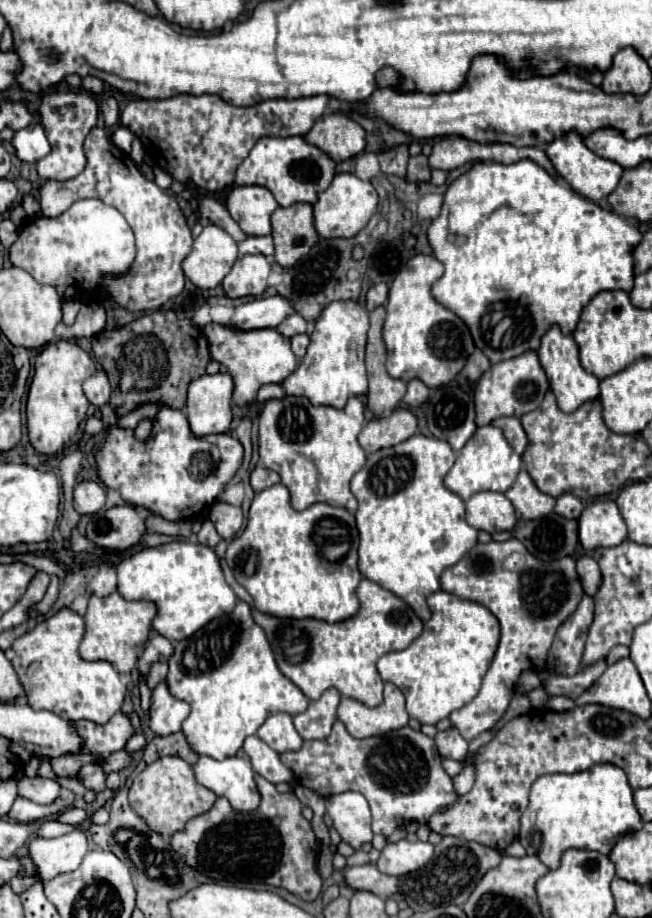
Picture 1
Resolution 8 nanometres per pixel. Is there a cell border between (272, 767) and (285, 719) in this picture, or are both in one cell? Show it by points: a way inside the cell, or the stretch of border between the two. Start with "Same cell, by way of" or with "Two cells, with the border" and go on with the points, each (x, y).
Two cells, with the border (257, 735), (258, 738), (261, 738), (268, 746), (270, 746), (270, 748), (273, 748), (274, 750), (276, 750), (276, 752), (279, 752), (281, 755)

